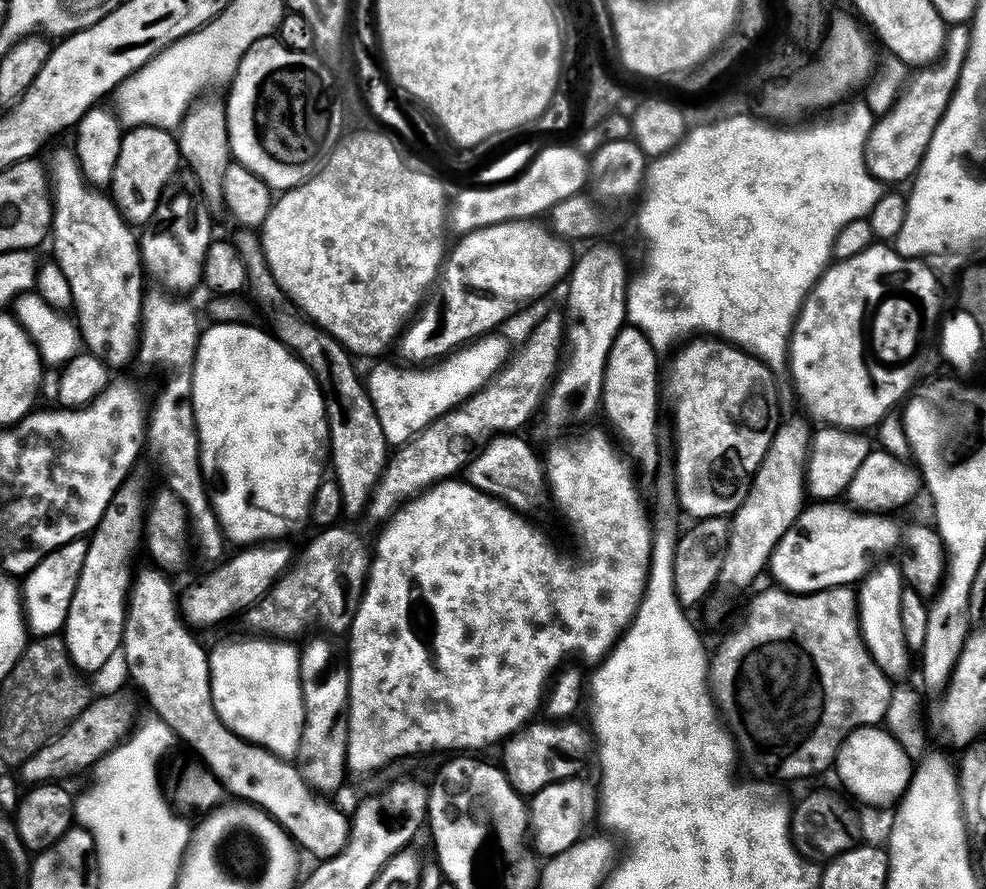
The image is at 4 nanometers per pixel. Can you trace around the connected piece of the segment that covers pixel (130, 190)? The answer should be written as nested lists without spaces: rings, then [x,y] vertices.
[[[139,126],[123,133],[120,157],[110,187],[114,203],[129,225],[144,224],[151,216],[157,215],[162,204],[160,195],[163,194],[164,187],[175,178],[180,166],[182,168],[180,145],[171,131]]]

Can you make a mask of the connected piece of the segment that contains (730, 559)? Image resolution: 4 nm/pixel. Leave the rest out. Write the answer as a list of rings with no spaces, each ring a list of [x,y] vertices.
[[[792,418],[781,423],[773,436],[771,450],[764,459],[763,466],[756,473],[747,503],[733,519],[728,548],[724,554],[721,583],[734,588],[746,588],[758,578],[758,574],[769,567],[772,554],[780,540],[795,525],[803,512],[807,491],[807,465],[812,448],[812,430],[800,418]]]

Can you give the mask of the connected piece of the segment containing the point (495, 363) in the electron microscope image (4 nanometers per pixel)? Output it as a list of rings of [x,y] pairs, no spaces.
[[[489,334],[448,353],[435,366],[409,367],[412,376],[408,376],[408,388],[416,392],[416,400],[420,400],[420,404],[404,404],[404,408],[396,408],[396,416],[388,416],[388,408],[380,404],[377,409],[380,424],[388,424],[388,432],[400,432],[400,436],[418,435],[427,424],[433,424],[438,419],[436,408],[445,408],[447,412],[451,412],[452,409],[460,407],[464,401],[487,388],[509,359],[507,342],[500,334]]]

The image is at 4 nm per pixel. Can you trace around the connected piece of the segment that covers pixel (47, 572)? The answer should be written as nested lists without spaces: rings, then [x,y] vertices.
[[[83,538],[70,541],[56,551],[47,553],[44,560],[23,581],[22,608],[29,627],[37,635],[57,635],[65,629],[68,611],[86,562],[88,546],[89,541]]]

